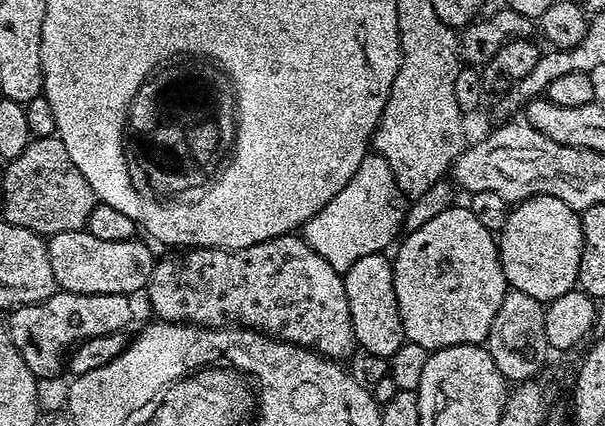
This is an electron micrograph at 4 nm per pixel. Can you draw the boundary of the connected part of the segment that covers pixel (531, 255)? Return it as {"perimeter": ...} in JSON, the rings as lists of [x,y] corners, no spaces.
{"perimeter":[[[532,195],[529,199],[521,200],[510,210],[507,221],[499,233],[499,250],[506,284],[512,290],[527,293],[527,297],[535,297],[542,305],[548,305],[555,297],[563,297],[563,293],[578,286],[577,274],[583,253],[581,216],[571,209],[571,205],[567,205],[567,201],[559,201],[559,197]]]}

